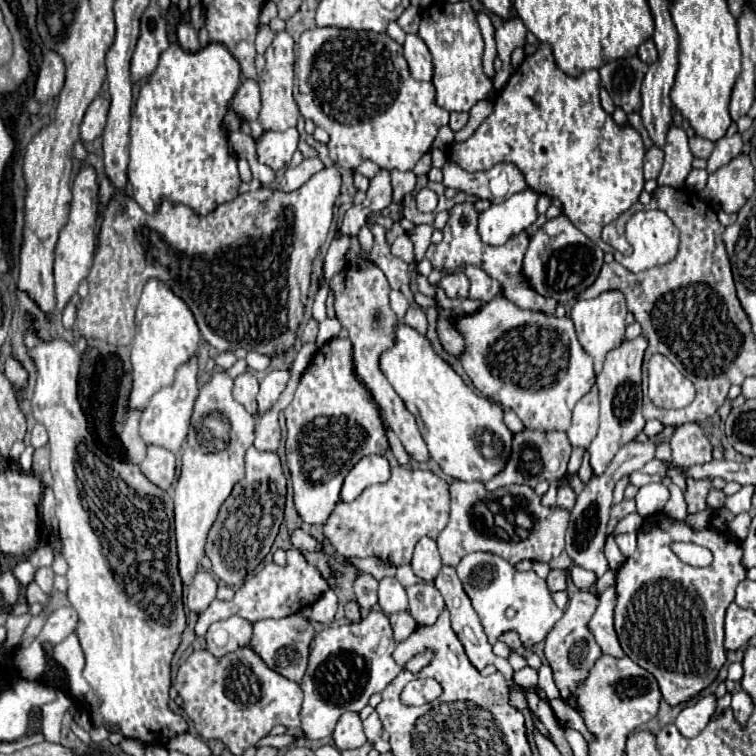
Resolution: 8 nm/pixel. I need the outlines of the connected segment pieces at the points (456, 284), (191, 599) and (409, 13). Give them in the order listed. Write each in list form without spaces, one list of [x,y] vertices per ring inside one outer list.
[[[451,272],[451,274],[445,274],[439,282],[439,286],[445,290],[445,296],[447,298],[467,298],[467,292],[469,292],[469,280],[463,272]]]
[[[199,570],[189,586],[189,596],[187,596],[189,610],[195,614],[201,614],[203,610],[207,610],[207,604],[215,600],[215,594],[217,594],[215,578],[209,572]]]
[[[409,6],[397,20],[397,24],[403,28],[403,32],[413,32],[413,34],[417,32],[419,22],[421,22],[421,14],[419,14],[417,6]]]

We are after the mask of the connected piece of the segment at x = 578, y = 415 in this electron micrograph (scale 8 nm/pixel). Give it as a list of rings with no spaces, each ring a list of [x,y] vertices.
[[[593,384],[591,392],[587,392],[587,396],[579,400],[579,404],[575,404],[573,424],[567,430],[567,436],[573,446],[587,448],[595,438],[597,426],[599,426],[599,398],[597,398],[597,388]]]

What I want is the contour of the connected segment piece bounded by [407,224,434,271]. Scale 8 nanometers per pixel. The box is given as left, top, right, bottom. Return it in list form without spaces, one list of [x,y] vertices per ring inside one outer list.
[[[422,224],[416,226],[411,232],[407,232],[414,245],[415,262],[409,265],[409,270],[416,270],[417,264],[425,257],[425,253],[431,244],[431,237],[434,231],[433,226]]]

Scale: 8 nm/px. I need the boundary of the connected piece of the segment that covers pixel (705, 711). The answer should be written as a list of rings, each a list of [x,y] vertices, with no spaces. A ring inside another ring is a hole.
[[[713,694],[705,696],[697,704],[683,708],[681,714],[677,716],[675,726],[685,738],[695,738],[699,734],[699,726],[709,724],[709,718],[715,712],[715,706],[717,706],[717,698]]]

